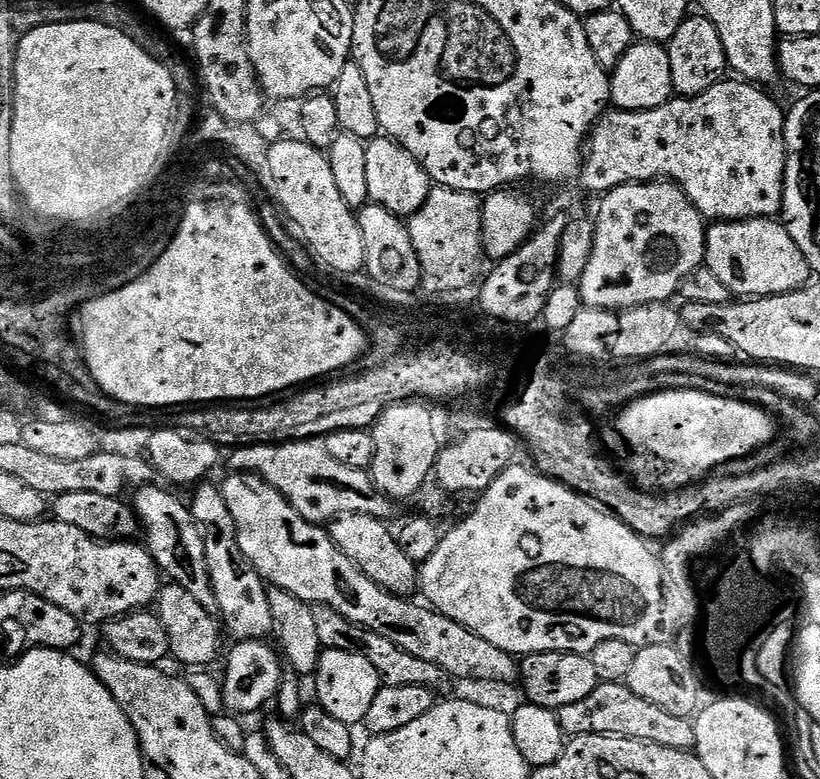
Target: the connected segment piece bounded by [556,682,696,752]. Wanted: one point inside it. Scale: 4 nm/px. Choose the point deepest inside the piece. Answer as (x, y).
(613, 710)

